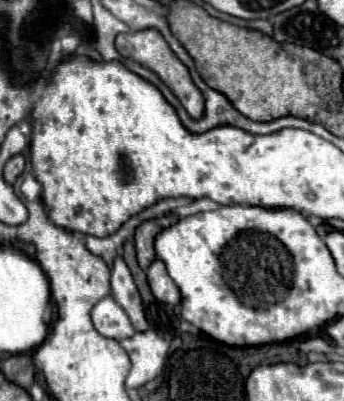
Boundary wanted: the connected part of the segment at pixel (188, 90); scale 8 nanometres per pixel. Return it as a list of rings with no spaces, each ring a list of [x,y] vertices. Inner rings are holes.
[[[145,28],[145,30],[137,30],[137,32],[129,32],[129,34],[119,34],[115,48],[121,52],[121,56],[131,56],[133,60],[141,62],[143,66],[151,68],[153,72],[159,74],[159,78],[175,92],[175,96],[181,100],[181,104],[187,108],[187,112],[193,118],[201,118],[203,110],[205,110],[205,98],[201,94],[201,90],[193,84],[191,74],[187,70],[187,66],[175,56],[175,52],[169,48],[169,44],[165,42],[165,38],[161,36],[159,30],[155,28]]]

